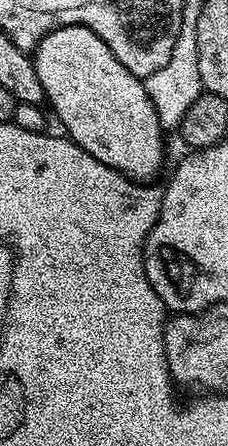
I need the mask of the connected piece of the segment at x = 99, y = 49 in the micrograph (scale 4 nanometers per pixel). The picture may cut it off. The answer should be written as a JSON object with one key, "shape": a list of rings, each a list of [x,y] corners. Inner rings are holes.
{"shape":[[[60,27],[36,46],[34,62],[47,106],[60,118],[67,138],[128,179],[146,181],[159,171],[165,132],[145,84],[94,32],[85,27]]]}

